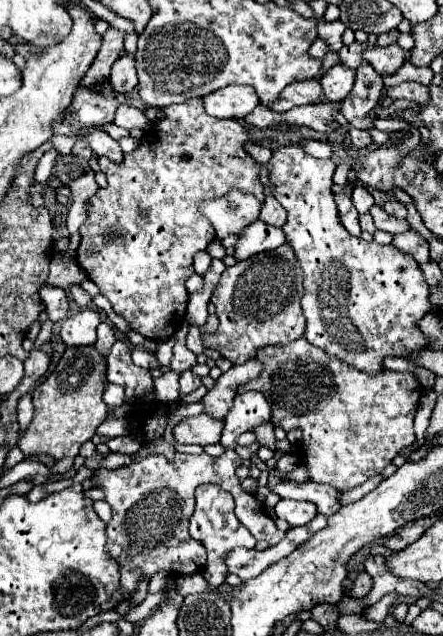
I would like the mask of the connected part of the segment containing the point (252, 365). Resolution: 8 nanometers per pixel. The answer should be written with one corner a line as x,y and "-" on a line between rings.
250,360
246,364
232,366
228,372
224,372
216,380
216,386
212,390
208,390
206,396
202,398
204,412
208,416
212,416
212,418
224,420
228,410
232,408
232,402
234,402
238,386
242,386
244,382
254,380
260,372
262,372
262,366
260,366
258,360

